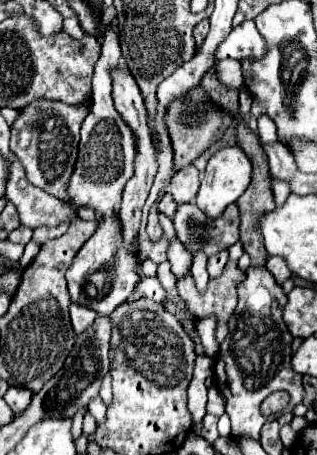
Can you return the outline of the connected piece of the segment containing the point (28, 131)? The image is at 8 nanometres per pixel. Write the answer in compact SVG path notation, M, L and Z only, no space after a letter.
M34 102L34 106L20 110L20 118L12 126L10 150L20 158L22 166L26 168L28 180L34 186L46 190L50 196L68 204L68 184L78 158L80 126L86 114L86 106L66 106L64 102Z

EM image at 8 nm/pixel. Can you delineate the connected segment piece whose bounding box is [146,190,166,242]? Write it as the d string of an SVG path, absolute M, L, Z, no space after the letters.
M160 190L160 196L158 196L158 200L152 204L152 208L150 208L150 216L148 216L148 236L152 238L152 242L158 242L160 238L162 238L162 228L160 228L160 224L158 224L158 202L160 202L160 198L164 196L164 192L166 190Z

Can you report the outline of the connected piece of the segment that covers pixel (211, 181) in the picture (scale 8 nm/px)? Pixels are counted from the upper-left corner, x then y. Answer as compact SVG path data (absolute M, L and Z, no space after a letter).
M226 146L222 150L218 150L210 160L208 160L208 166L206 166L206 172L204 172L204 178L202 178L202 184L200 184L200 190L198 190L198 196L196 196L196 206L210 218L210 220L216 220L228 204L236 202L244 190L248 188L250 184L250 174L252 174L252 164L248 160L248 156L244 154L244 150L240 150L238 146Z

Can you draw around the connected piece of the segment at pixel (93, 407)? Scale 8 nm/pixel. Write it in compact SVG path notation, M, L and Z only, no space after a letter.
M96 396L96 398L92 398L92 402L88 404L88 412L96 418L96 422L102 422L102 418L106 418L106 404L102 402L102 398L100 396Z

